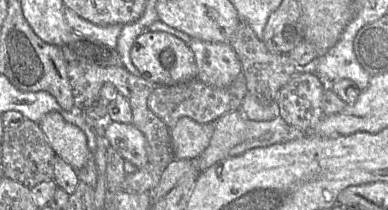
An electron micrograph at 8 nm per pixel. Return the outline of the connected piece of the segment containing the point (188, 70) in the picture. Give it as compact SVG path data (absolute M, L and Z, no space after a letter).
M143 31L130 49L130 59L141 77L158 86L181 84L197 78L193 52L182 40L166 32Z

